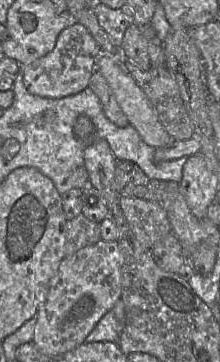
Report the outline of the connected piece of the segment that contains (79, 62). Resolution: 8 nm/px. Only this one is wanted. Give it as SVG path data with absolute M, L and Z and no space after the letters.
M77 22L64 29L54 49L29 65L21 65L25 87L31 94L46 98L64 98L80 93L90 85L102 50L90 31Z

